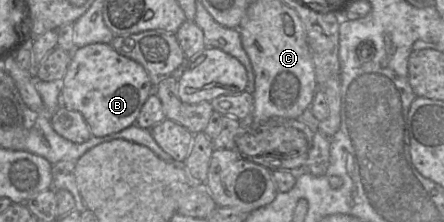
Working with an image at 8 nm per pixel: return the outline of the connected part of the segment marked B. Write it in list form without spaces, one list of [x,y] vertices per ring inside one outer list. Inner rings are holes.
[[[104,43],[75,48],[62,81],[61,106],[81,113],[93,137],[108,136],[135,125],[146,100],[156,94],[141,64]]]

